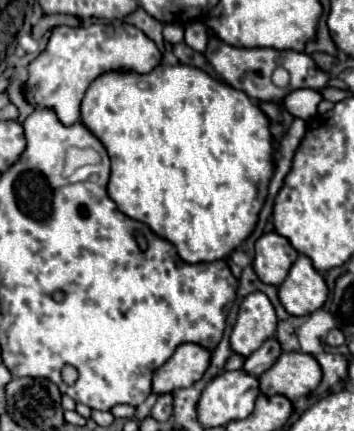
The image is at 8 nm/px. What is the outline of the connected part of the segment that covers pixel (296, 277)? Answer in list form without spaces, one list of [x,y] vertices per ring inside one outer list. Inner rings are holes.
[[[298,256],[278,288],[280,302],[292,316],[316,312],[328,298],[328,286],[308,256]]]

